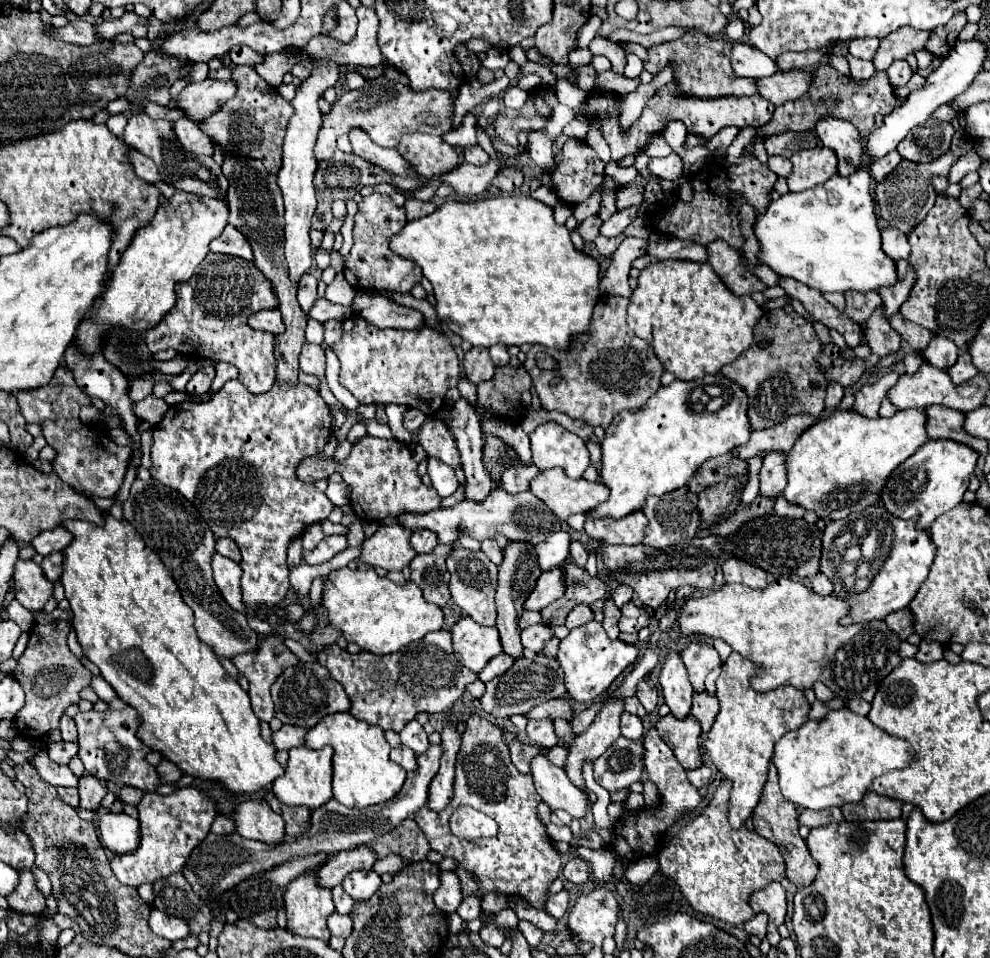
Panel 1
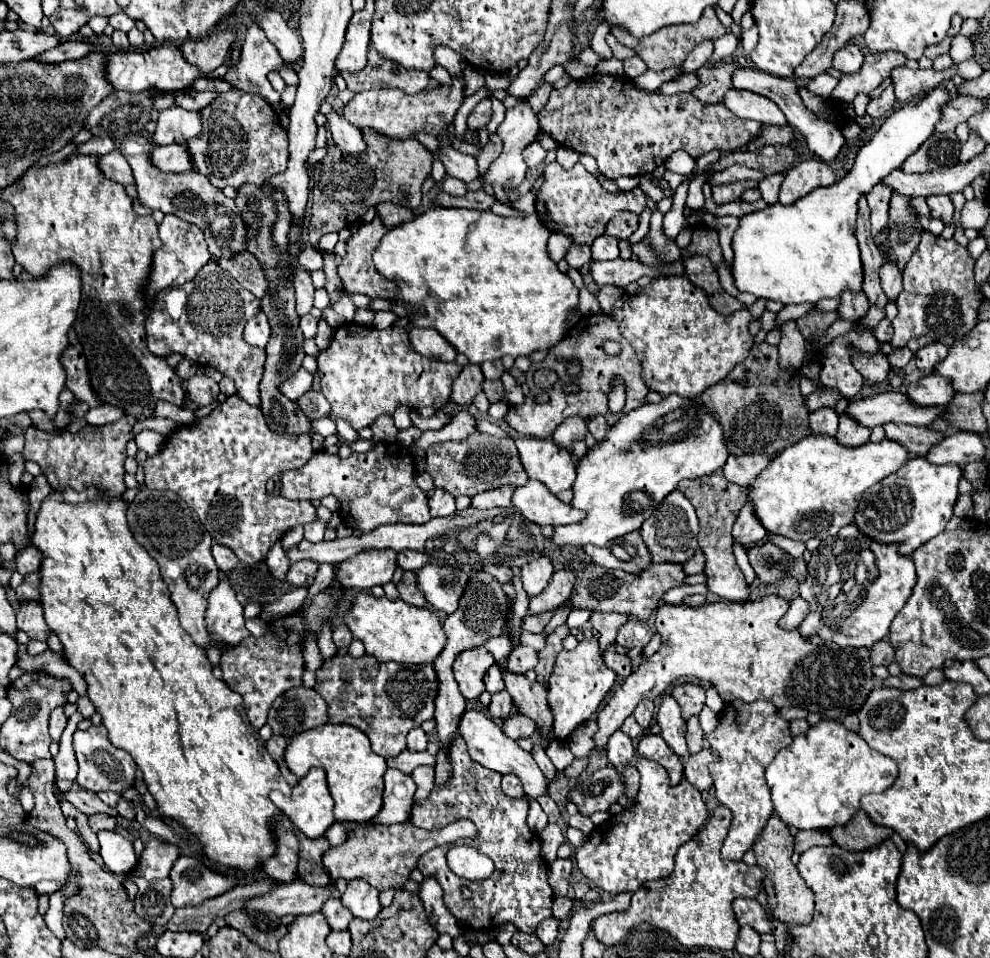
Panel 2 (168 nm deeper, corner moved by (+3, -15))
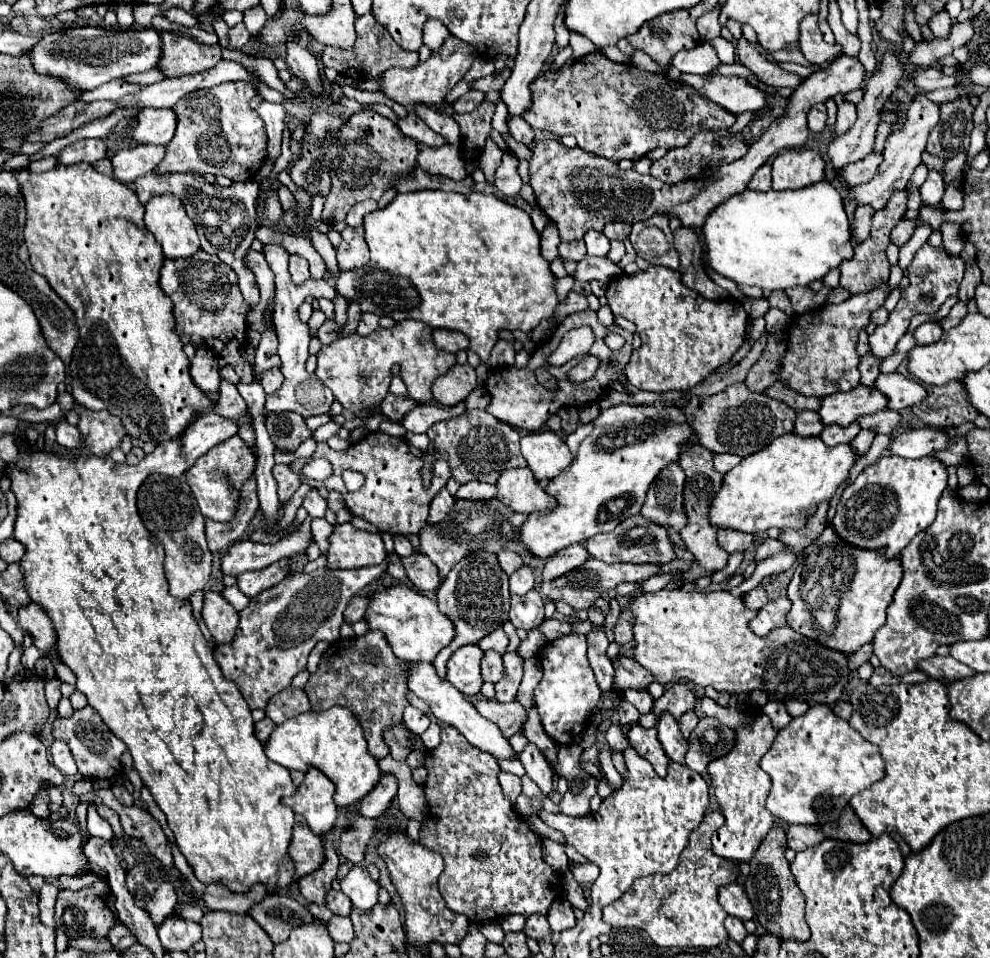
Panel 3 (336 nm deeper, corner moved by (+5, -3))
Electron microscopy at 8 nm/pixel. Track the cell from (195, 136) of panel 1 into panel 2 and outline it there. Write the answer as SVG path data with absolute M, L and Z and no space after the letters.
M183 143L171 147L155 147L151 153L151 161L157 169L165 173L183 173L191 171L191 155L187 155L187 147Z

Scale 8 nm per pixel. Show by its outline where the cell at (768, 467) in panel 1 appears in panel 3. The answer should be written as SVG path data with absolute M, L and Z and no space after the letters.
M719 531L717 533L717 543L729 553L737 553L737 551L747 551L751 545L753 545L753 535L745 535L745 533L739 533L739 531Z

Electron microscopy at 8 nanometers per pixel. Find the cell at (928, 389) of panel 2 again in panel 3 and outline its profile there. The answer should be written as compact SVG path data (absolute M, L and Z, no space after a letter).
M899 373L879 375L875 381L875 389L887 397L887 409L895 409L895 411L911 407L925 397L925 389L921 387L919 381L907 379Z

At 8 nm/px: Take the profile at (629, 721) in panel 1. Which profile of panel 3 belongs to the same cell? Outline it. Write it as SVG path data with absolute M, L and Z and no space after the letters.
M611 725L611 727L607 729L607 733L605 733L605 739L607 739L611 751L623 753L623 751L629 747L629 739L623 735L623 731L621 731L619 725Z

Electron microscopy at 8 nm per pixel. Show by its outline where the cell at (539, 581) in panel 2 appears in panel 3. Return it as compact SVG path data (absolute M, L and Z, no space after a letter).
M525 565L521 569L517 569L509 577L509 591L511 591L511 595L525 595L529 589L533 589L533 585L535 585L533 569L529 569Z

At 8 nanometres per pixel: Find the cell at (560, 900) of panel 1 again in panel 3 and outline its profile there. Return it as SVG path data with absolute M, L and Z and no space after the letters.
M531 915L531 917L527 917L527 923L525 923L525 927L523 927L523 933L525 933L527 937L531 937L531 939L537 939L537 941L545 939L545 937L549 935L549 931L551 931L551 927L549 927L549 923L547 923L547 917L541 917L541 915Z

